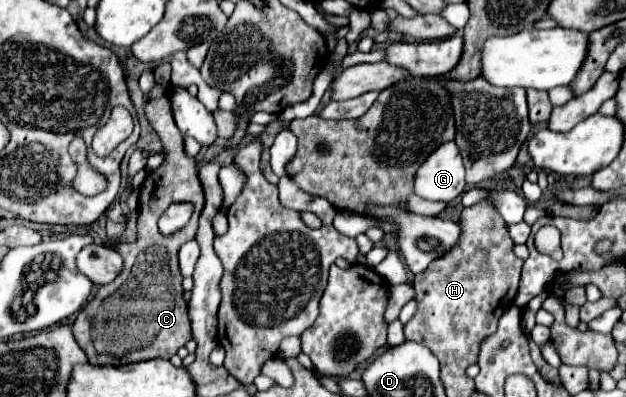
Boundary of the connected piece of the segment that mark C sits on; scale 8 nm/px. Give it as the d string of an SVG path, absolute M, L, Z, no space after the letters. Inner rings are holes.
M170 97L150 99L146 105L146 117L158 131L166 161L152 173L148 173L140 189L140 217L138 217L138 239L134 243L118 243L116 251L124 257L124 269L116 281L102 285L98 295L78 313L72 331L80 347L84 349L90 365L128 365L148 361L154 357L170 359L186 341L192 339L188 305L182 299L182 275L178 271L178 249L182 243L194 239L198 229L198 217L204 207L204 191L198 179L198 161L184 153L184 135L178 131L172 111ZM190 201L194 203L192 219L178 233L166 237L158 231L158 217L170 203Z

